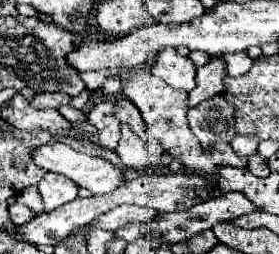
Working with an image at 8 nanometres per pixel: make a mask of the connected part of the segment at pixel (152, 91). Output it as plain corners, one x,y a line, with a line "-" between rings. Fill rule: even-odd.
124,70
122,76
124,80
124,94
138,106
142,120
146,122
146,130
148,134
152,134
154,138
158,138
164,154
170,154
174,160
182,162
188,170
198,172
198,174
218,174
218,168
224,166
232,166
232,168
246,168
248,166
248,156
238,156
230,142
216,142
210,150
206,150
198,138
192,134
188,120
186,120
186,112
188,112
188,92
184,90
176,90
168,84
164,84
164,80
158,80
150,70

